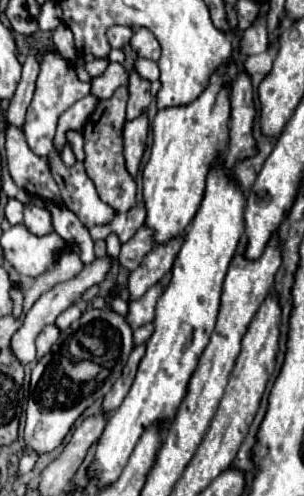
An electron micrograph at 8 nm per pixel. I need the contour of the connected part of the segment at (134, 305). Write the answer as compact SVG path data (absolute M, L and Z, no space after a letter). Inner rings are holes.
M155 285L155 287L151 287L141 299L129 303L129 313L125 315L125 321L129 323L129 327L131 327L133 331L135 331L137 327L153 321L153 317L155 317L155 303L157 303L159 295L161 295L161 287Z

